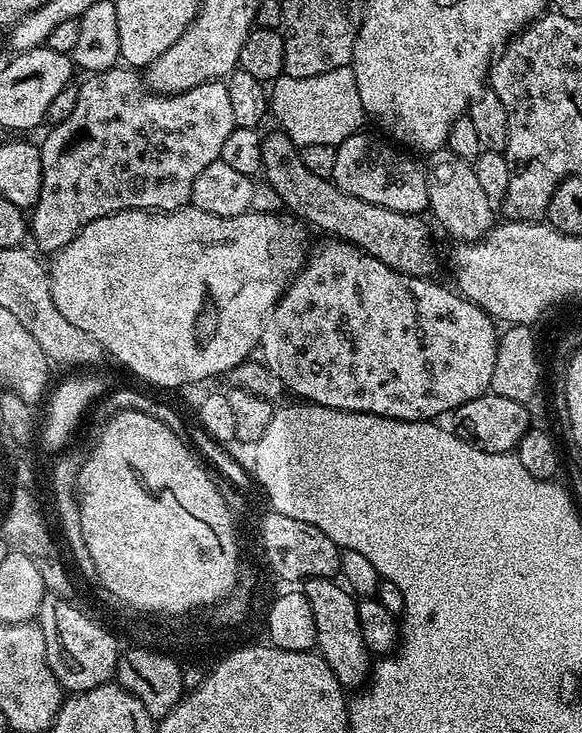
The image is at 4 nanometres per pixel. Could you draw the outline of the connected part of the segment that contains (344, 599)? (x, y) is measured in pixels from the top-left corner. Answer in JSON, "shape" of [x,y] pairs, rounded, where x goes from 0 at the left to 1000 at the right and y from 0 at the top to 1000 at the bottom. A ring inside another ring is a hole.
{"shape":[[[560,786],[531,787],[521,793],[519,806],[540,836],[546,892],[562,903],[567,914],[574,914],[581,930],[593,941],[617,940],[636,921],[636,891],[625,880],[622,859],[615,854],[613,814],[589,795]]]}

